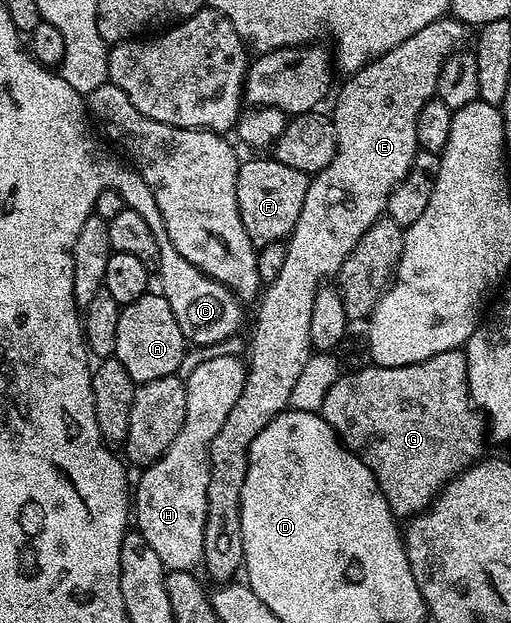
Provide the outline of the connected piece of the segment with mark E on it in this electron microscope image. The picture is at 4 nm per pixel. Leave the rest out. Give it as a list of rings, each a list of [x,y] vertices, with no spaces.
[[[444,16],[433,24],[425,24],[421,32],[409,36],[409,40],[397,44],[397,48],[385,52],[381,57],[370,59],[366,66],[350,75],[335,98],[335,111],[329,114],[337,136],[335,155],[320,174],[310,179],[305,204],[301,204],[301,216],[297,216],[297,224],[285,242],[285,264],[277,280],[266,283],[258,299],[259,311],[255,314],[255,327],[251,330],[251,362],[249,358],[245,366],[247,380],[233,408],[229,408],[221,430],[217,436],[213,436],[209,452],[209,490],[201,563],[202,569],[207,569],[208,576],[212,578],[212,583],[226,584],[238,575],[235,573],[243,570],[241,488],[245,484],[247,449],[253,444],[257,432],[261,432],[261,428],[265,428],[273,416],[290,407],[293,384],[297,384],[301,368],[305,368],[312,356],[309,324],[313,316],[313,300],[321,289],[319,281],[322,278],[334,279],[343,267],[343,260],[359,245],[363,233],[375,221],[384,217],[389,196],[394,192],[396,184],[409,172],[415,155],[421,149],[417,140],[419,110],[430,98],[436,97],[443,61],[462,47],[459,45],[466,34],[469,34],[468,27],[454,16]]]

